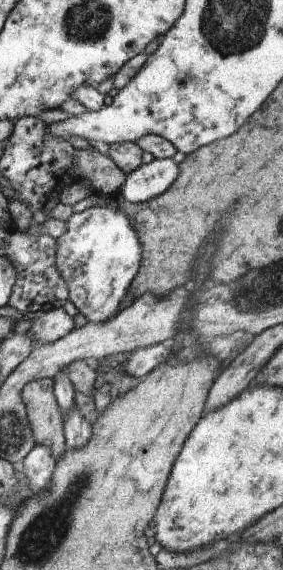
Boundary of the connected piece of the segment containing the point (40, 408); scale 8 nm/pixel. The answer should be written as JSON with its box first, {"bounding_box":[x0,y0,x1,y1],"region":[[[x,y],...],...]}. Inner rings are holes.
{"bounding_box":[22,378,67,457],"region":[[[54,378],[32,381],[22,393],[29,410],[30,424],[39,444],[49,444],[54,456],[60,457],[67,451],[64,415],[54,394]]]}

